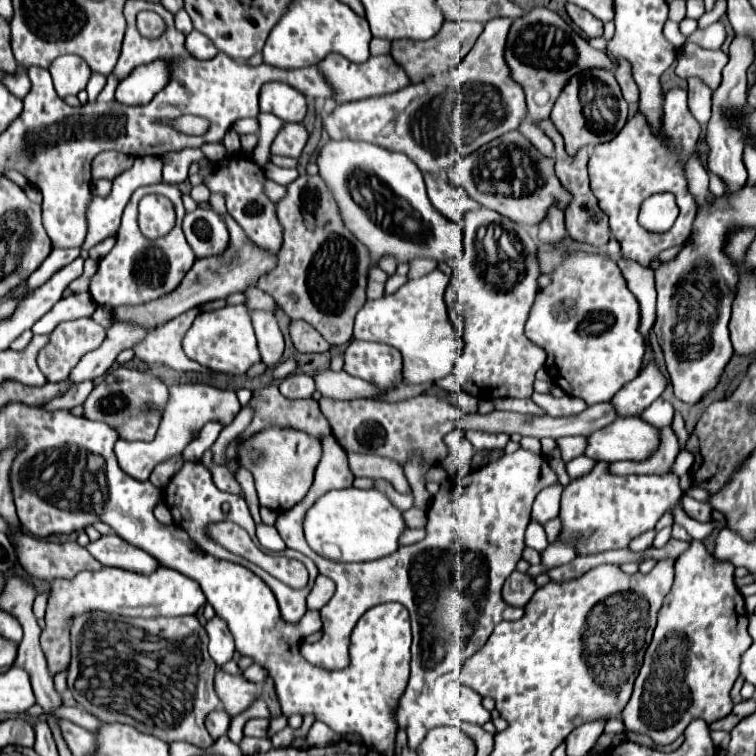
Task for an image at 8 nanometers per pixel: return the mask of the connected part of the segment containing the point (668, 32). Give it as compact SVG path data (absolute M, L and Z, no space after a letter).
M667 21L667 23L665 23L663 35L665 35L665 39L667 39L669 43L673 43L677 49L687 41L687 39L681 35L681 31L679 31L679 23L675 23L675 21Z

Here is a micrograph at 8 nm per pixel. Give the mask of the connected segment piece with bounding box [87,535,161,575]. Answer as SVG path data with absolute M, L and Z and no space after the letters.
M107 535L87 545L87 551L105 567L119 567L133 573L153 573L161 563L143 549L123 541L119 535Z

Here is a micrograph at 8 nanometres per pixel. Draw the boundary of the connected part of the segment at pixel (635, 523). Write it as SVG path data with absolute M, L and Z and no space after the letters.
M599 461L595 469L569 483L569 487L563 489L561 497L561 521L563 531L559 539L573 541L579 555L593 555L607 549L623 549L629 547L629 543L639 537L641 533L655 529L655 523L661 519L661 515L671 507L675 509L675 521L687 529L691 539L703 541L707 535L713 533L715 523L699 523L679 507L681 499L681 487L679 477L675 473L657 477L657 475L629 475L629 477L617 477L607 471L607 463Z

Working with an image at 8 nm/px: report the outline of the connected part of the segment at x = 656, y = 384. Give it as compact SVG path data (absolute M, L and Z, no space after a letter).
M651 353L647 367L643 367L631 383L623 385L611 399L611 403L615 405L621 417L637 417L643 409L647 409L655 399L661 397L667 385L669 377L661 371L659 363L655 361L655 353Z

